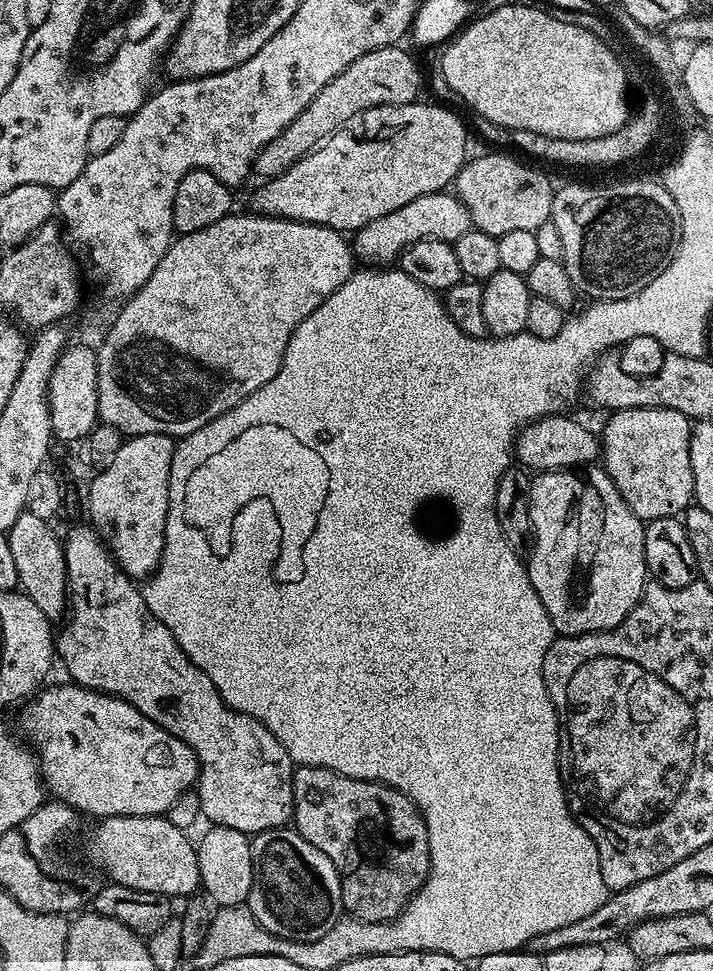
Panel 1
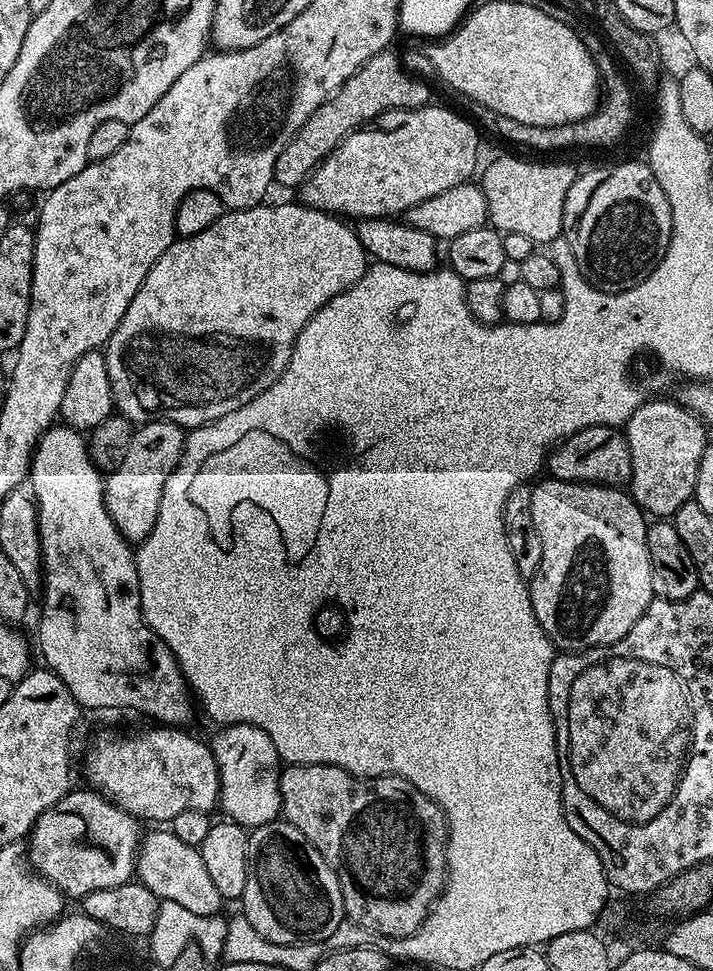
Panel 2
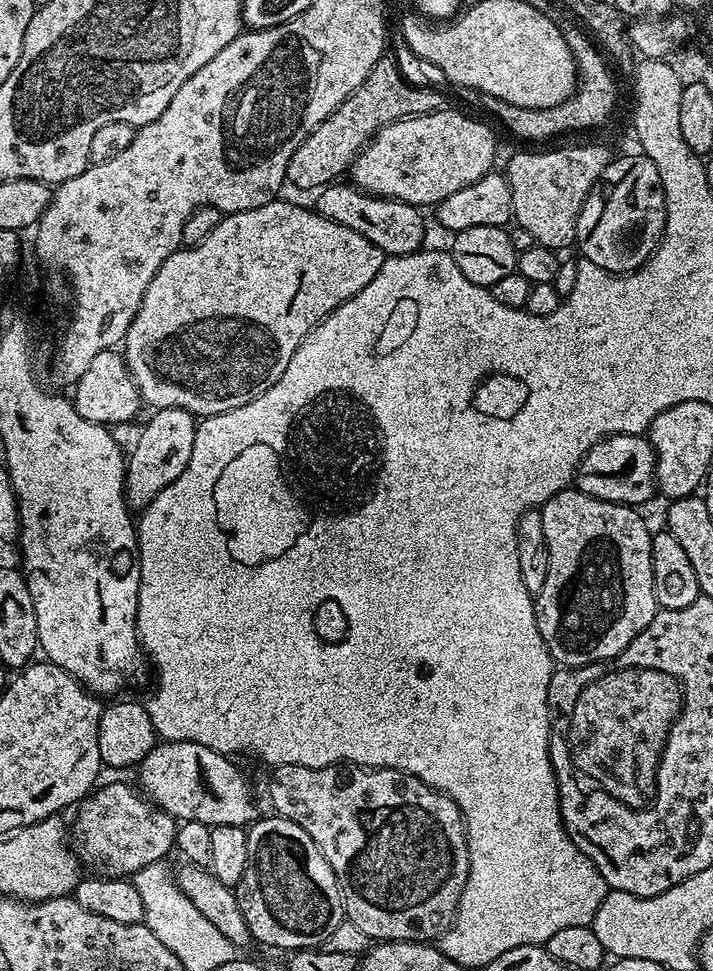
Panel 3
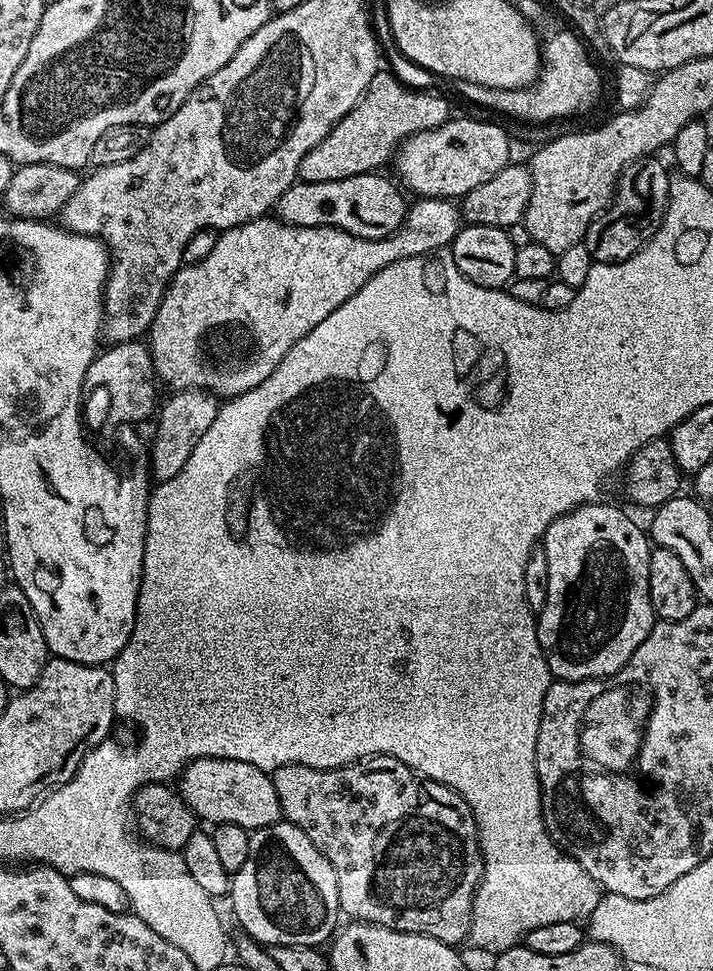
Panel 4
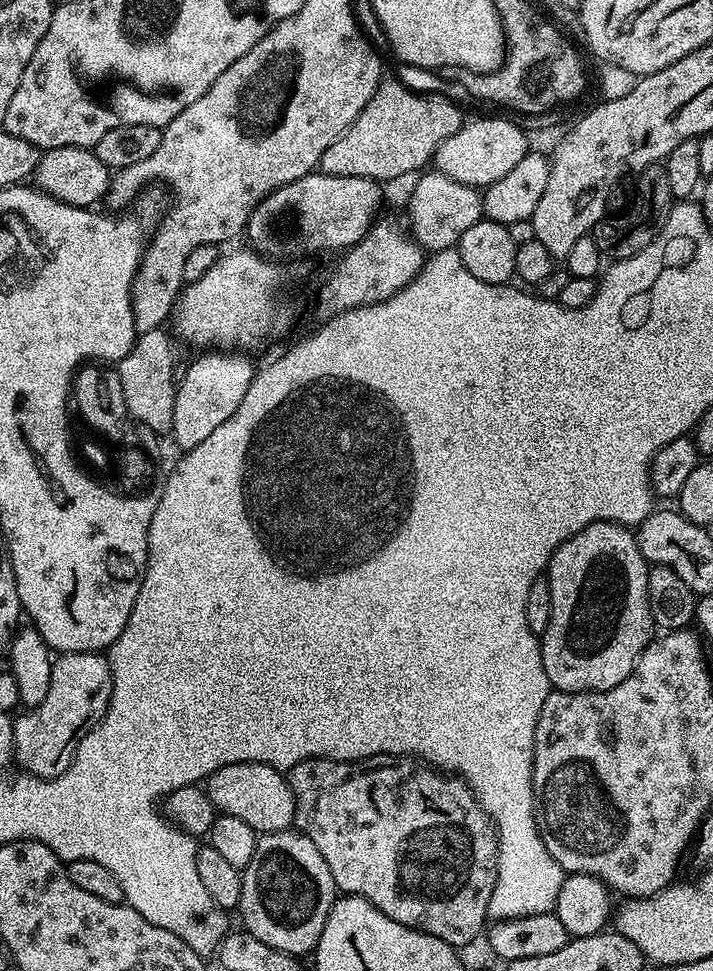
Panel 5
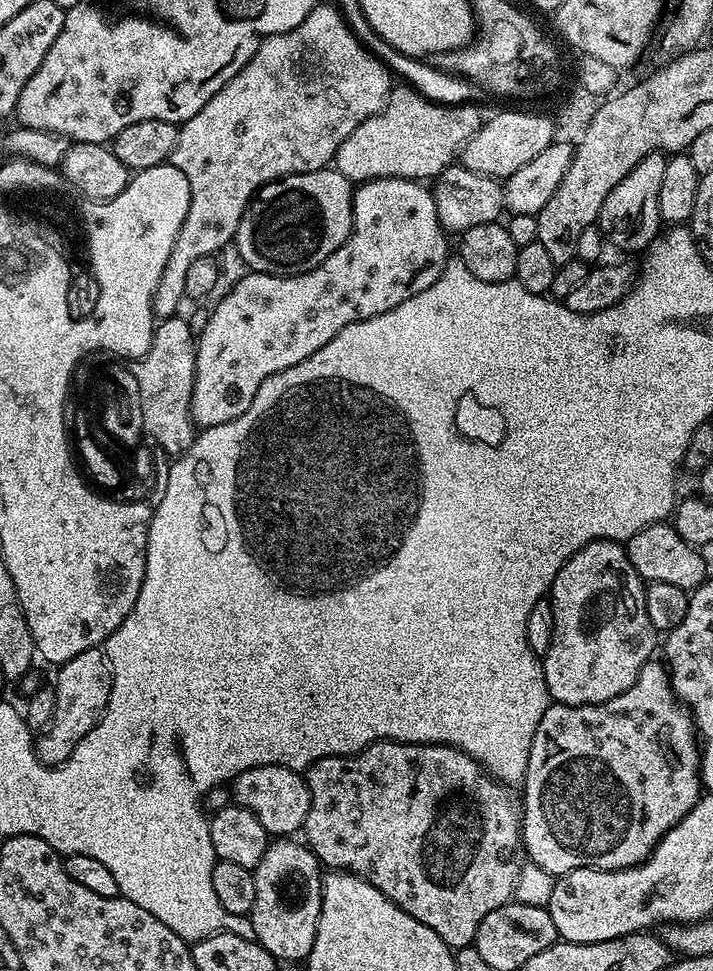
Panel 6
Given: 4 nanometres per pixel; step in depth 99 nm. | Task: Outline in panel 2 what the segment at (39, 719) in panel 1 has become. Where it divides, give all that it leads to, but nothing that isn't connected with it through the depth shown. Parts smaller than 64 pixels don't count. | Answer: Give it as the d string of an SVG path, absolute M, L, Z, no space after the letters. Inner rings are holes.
M148 726L145 732L140 732L137 736L100 736L96 740L96 745L88 752L88 761L84 764L84 772L88 775L87 783L91 785L95 791L104 796L110 802L114 802L122 810L126 810L131 816L136 817L141 822L147 820L164 820L170 822L174 818L178 818L178 814L182 814L182 810L198 810L199 812L211 813L212 807L215 809L220 802L220 768L214 762L214 754L211 747L207 743L204 744L196 736L191 736L190 733L184 732L180 726Z

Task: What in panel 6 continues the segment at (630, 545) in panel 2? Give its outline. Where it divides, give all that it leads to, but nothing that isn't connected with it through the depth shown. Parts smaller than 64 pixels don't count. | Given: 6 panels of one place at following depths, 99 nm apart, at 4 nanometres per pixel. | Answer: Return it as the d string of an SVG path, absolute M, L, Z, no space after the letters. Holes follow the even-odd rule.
M595 540L586 546L582 546L582 550L575 552L574 555L564 563L562 570L558 570L550 593L552 609L554 610L554 638L550 642L550 650L542 658L548 695L555 703L569 704L570 706L601 704L610 698L618 698L618 694L622 694L626 690L630 690L630 686L634 686L634 682L638 678L642 666L653 659L652 651L654 651L655 648L657 651L658 648L657 633L654 631L650 618L646 614L645 587L645 581L641 580L640 575L634 570L634 566L630 566L627 547L625 547L623 543L615 540Z

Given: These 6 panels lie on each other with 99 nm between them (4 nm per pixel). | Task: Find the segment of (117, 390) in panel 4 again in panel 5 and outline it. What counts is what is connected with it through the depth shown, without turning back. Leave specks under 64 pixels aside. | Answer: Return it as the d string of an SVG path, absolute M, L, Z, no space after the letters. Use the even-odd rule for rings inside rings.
M164 328L139 333L132 343L130 354L126 354L126 358L122 358L114 368L121 378L129 417L133 421L136 419L138 423L145 424L152 432L164 434L172 431L174 398L178 383L176 352L172 349L173 337L168 337L166 333Z

